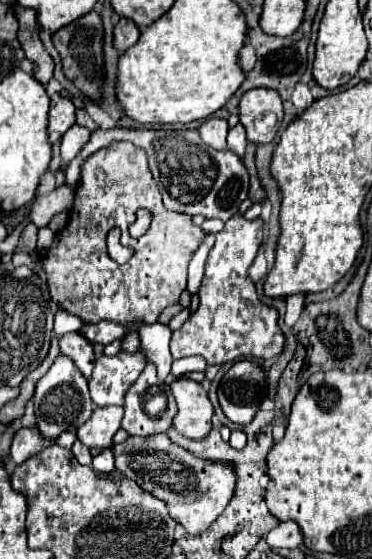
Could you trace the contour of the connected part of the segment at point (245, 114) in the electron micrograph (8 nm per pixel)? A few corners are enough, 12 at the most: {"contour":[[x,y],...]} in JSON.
{"contour":[[272,89],[240,99],[248,141],[272,143],[282,125],[282,99]]}

